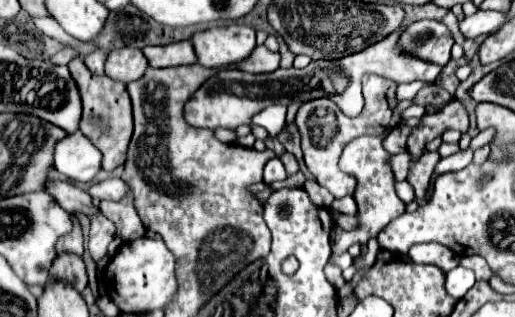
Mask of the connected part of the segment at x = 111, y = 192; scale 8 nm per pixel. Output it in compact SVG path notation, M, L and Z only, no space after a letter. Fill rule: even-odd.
M108 178L88 188L88 194L100 200L122 200L128 194L128 184L122 178Z

